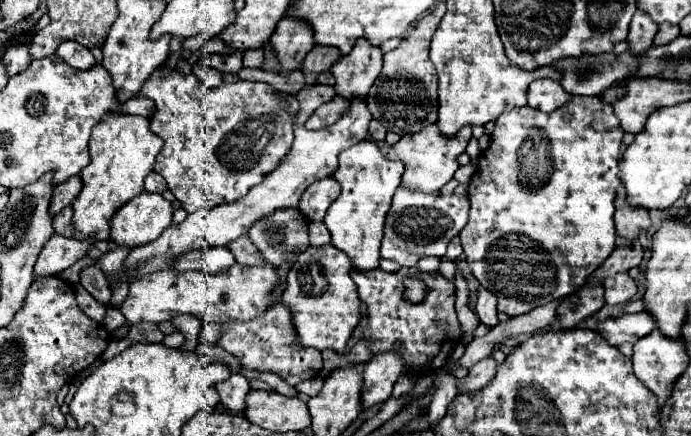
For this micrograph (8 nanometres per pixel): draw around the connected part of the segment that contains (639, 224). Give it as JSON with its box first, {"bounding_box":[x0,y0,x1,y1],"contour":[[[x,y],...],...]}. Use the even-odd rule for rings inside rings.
{"bounding_box":[615,186,649,240],"contour":[[[623,186],[617,190],[615,200],[615,228],[625,240],[637,240],[643,228],[649,228],[649,214],[645,208],[635,208],[627,202],[627,192]]]}

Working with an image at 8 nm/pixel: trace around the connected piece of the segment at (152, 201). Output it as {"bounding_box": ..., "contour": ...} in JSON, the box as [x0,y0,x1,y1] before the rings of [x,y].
{"bounding_box":[97,192,173,250],"contour":[[[141,192],[139,196],[131,198],[129,202],[125,202],[111,218],[109,226],[109,238],[105,242],[97,242],[99,250],[107,250],[109,242],[115,242],[117,246],[141,246],[147,242],[153,242],[155,238],[159,238],[163,234],[165,228],[171,226],[171,218],[173,218],[173,208],[171,202],[167,202],[161,194],[151,194],[151,192]]]}

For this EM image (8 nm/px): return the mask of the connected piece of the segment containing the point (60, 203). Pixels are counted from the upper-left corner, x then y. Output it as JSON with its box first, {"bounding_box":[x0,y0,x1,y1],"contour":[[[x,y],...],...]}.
{"bounding_box":[49,176,83,214],"contour":[[[71,176],[67,182],[57,184],[55,190],[53,190],[53,198],[51,198],[51,208],[49,208],[49,212],[51,212],[51,214],[59,214],[59,210],[71,206],[73,200],[79,196],[81,188],[83,188],[81,176]]]}

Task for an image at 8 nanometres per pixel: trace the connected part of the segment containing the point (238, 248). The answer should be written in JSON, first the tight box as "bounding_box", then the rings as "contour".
{"bounding_box":[229,236,263,266],"contour":[[[247,236],[237,238],[229,244],[229,250],[235,254],[237,262],[243,266],[259,266],[263,264],[263,256],[255,250],[255,246],[251,244],[251,240]]]}

